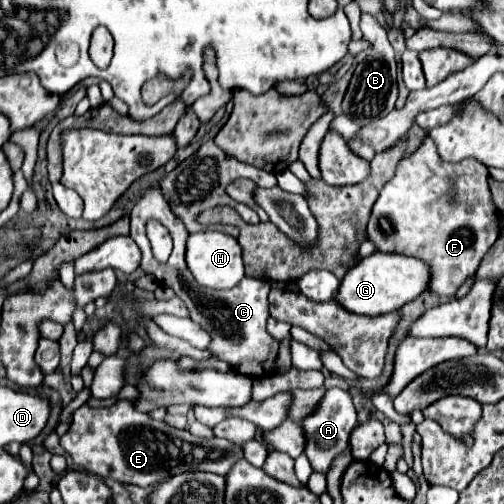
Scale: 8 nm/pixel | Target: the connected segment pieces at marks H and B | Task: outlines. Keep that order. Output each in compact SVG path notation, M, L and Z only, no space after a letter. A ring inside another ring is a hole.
M207 230L207 232L189 234L185 262L187 262L187 268L193 274L193 278L201 286L213 288L213 290L233 288L245 276L243 274L243 262L241 262L241 246L235 238L231 238L229 234L223 234L223 232Z
M369 14L361 16L361 32L363 32L363 38L371 42L371 54L355 66L355 72L351 76L351 82L347 86L347 92L341 104L343 114L349 116L355 124L367 124L369 118L383 116L395 110L395 102L397 102L397 64L395 64L393 46L387 40L387 32Z

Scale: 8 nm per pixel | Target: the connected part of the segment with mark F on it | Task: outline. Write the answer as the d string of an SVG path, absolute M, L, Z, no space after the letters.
M427 138L423 142L423 150L403 158L395 176L383 186L367 224L367 240L371 240L379 252L399 252L403 256L423 260L431 270L429 292L437 296L455 296L461 284L475 274L475 268L497 240L495 228L491 228L491 216L495 216L495 208L491 208L491 204L487 168L477 160L463 160L459 164L443 162L435 144Z

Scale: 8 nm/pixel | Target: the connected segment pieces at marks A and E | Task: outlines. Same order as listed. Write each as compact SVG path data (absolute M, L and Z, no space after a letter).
M329 388L325 392L325 396L321 398L321 402L317 404L317 408L313 410L313 414L305 416L301 426L303 426L303 436L305 436L305 456L311 462L313 472L321 472L327 474L333 466L333 460L343 454L343 450L347 450L349 446L349 434L353 430L353 426L357 424L357 412L353 408L351 402L351 394L341 390L341 388Z
M121 400L111 408L81 406L73 414L69 430L59 438L59 446L87 472L135 486L155 486L183 472L213 472L225 476L231 464L243 458L241 446L223 438L197 438L189 430L177 430L165 422L157 422L147 414L135 412L129 400Z

